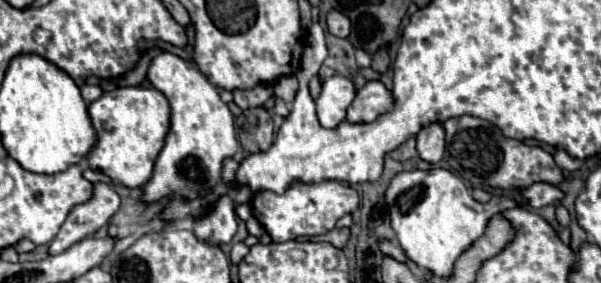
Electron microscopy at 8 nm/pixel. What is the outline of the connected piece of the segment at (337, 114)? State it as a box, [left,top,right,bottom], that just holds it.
[317,75,355,129]

